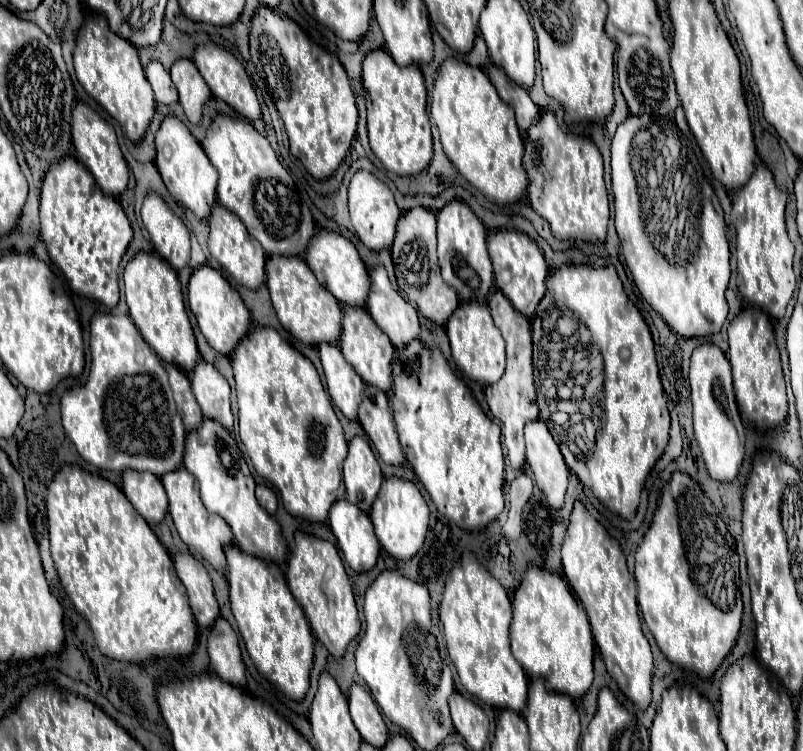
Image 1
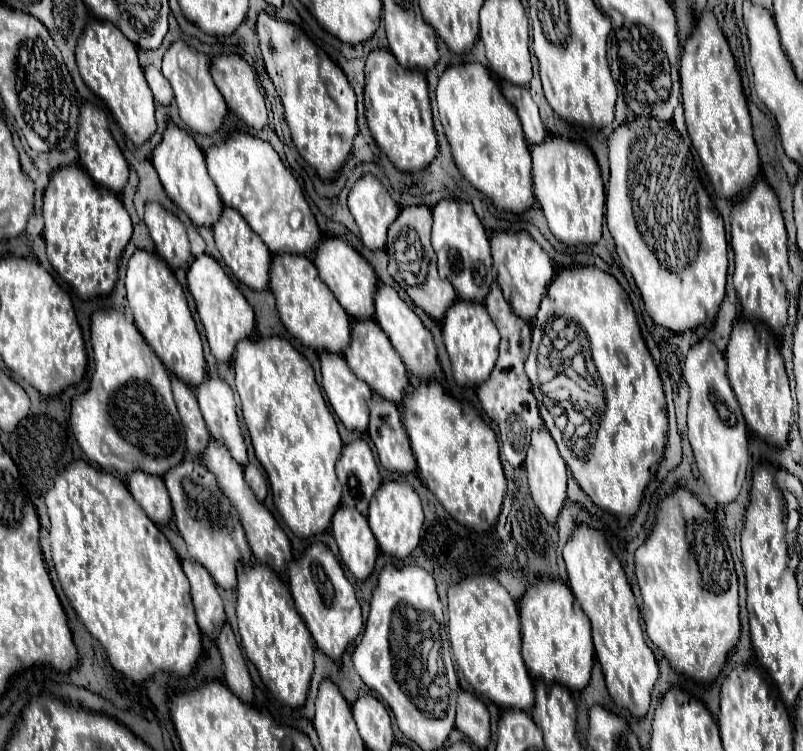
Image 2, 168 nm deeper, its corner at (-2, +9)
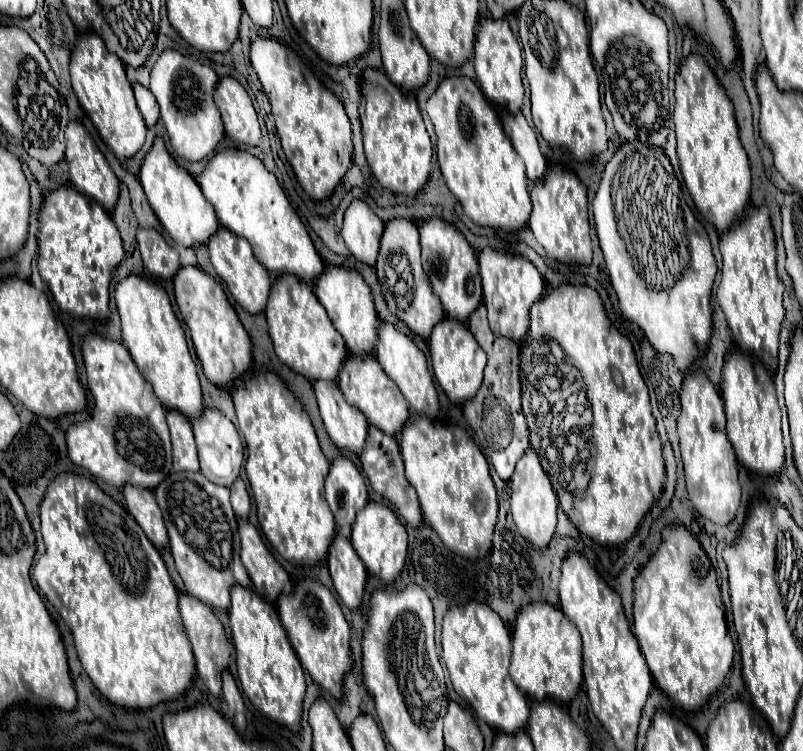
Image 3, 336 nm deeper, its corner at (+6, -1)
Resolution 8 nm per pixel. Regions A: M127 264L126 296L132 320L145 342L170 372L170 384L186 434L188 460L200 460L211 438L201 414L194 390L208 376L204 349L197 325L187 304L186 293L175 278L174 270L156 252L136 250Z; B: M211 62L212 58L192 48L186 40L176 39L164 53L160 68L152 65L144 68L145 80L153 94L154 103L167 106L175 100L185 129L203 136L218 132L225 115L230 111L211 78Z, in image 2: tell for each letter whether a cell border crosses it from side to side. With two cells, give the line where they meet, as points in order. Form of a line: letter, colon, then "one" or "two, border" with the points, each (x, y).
A: two, border (170, 374), (180, 378), (194, 389)
B: two, border (160, 68), (160, 73), (172, 89), (174, 99)

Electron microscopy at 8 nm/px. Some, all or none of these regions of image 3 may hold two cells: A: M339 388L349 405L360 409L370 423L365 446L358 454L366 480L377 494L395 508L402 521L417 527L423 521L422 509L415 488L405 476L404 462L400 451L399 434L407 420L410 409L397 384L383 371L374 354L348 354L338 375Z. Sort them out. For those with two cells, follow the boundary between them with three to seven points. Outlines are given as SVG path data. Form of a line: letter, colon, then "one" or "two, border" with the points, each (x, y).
A: two, border (370, 425), (375, 424), (385, 432), (397, 437)

